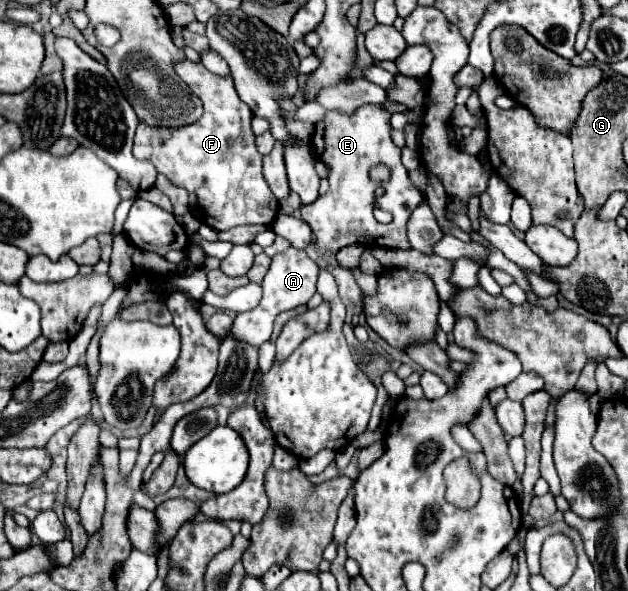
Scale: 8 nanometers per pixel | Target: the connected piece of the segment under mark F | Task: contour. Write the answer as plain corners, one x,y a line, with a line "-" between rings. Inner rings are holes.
183,58
183,62
175,64
177,76
197,94
203,102
203,116
199,122
191,126
179,128
163,128
163,126
147,126
145,122
137,124
133,154
139,160
149,160
155,164
159,174
167,176
175,186
185,188
189,192
189,210
203,224
215,230
229,230
235,226
271,226
275,222
275,214
279,214
279,202
271,194
263,174
261,174
261,154
255,148
255,134
251,132
251,108
237,96
231,76
217,76
209,72
201,62
191,62

